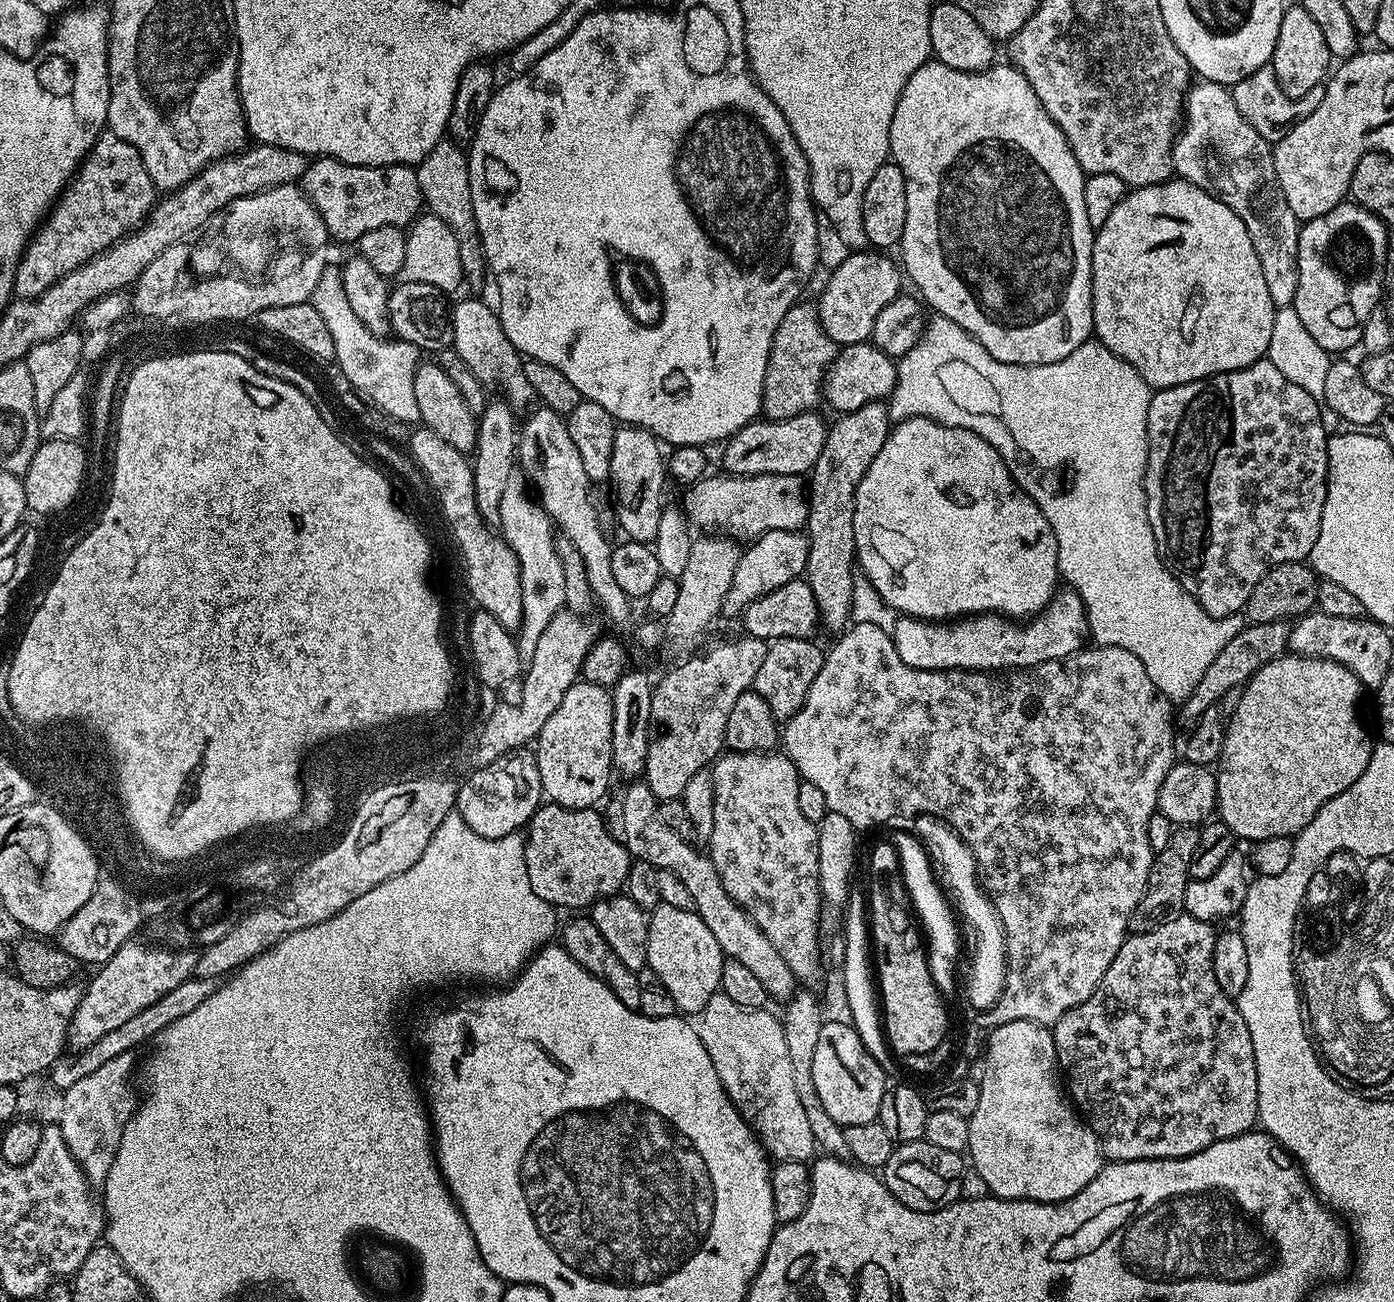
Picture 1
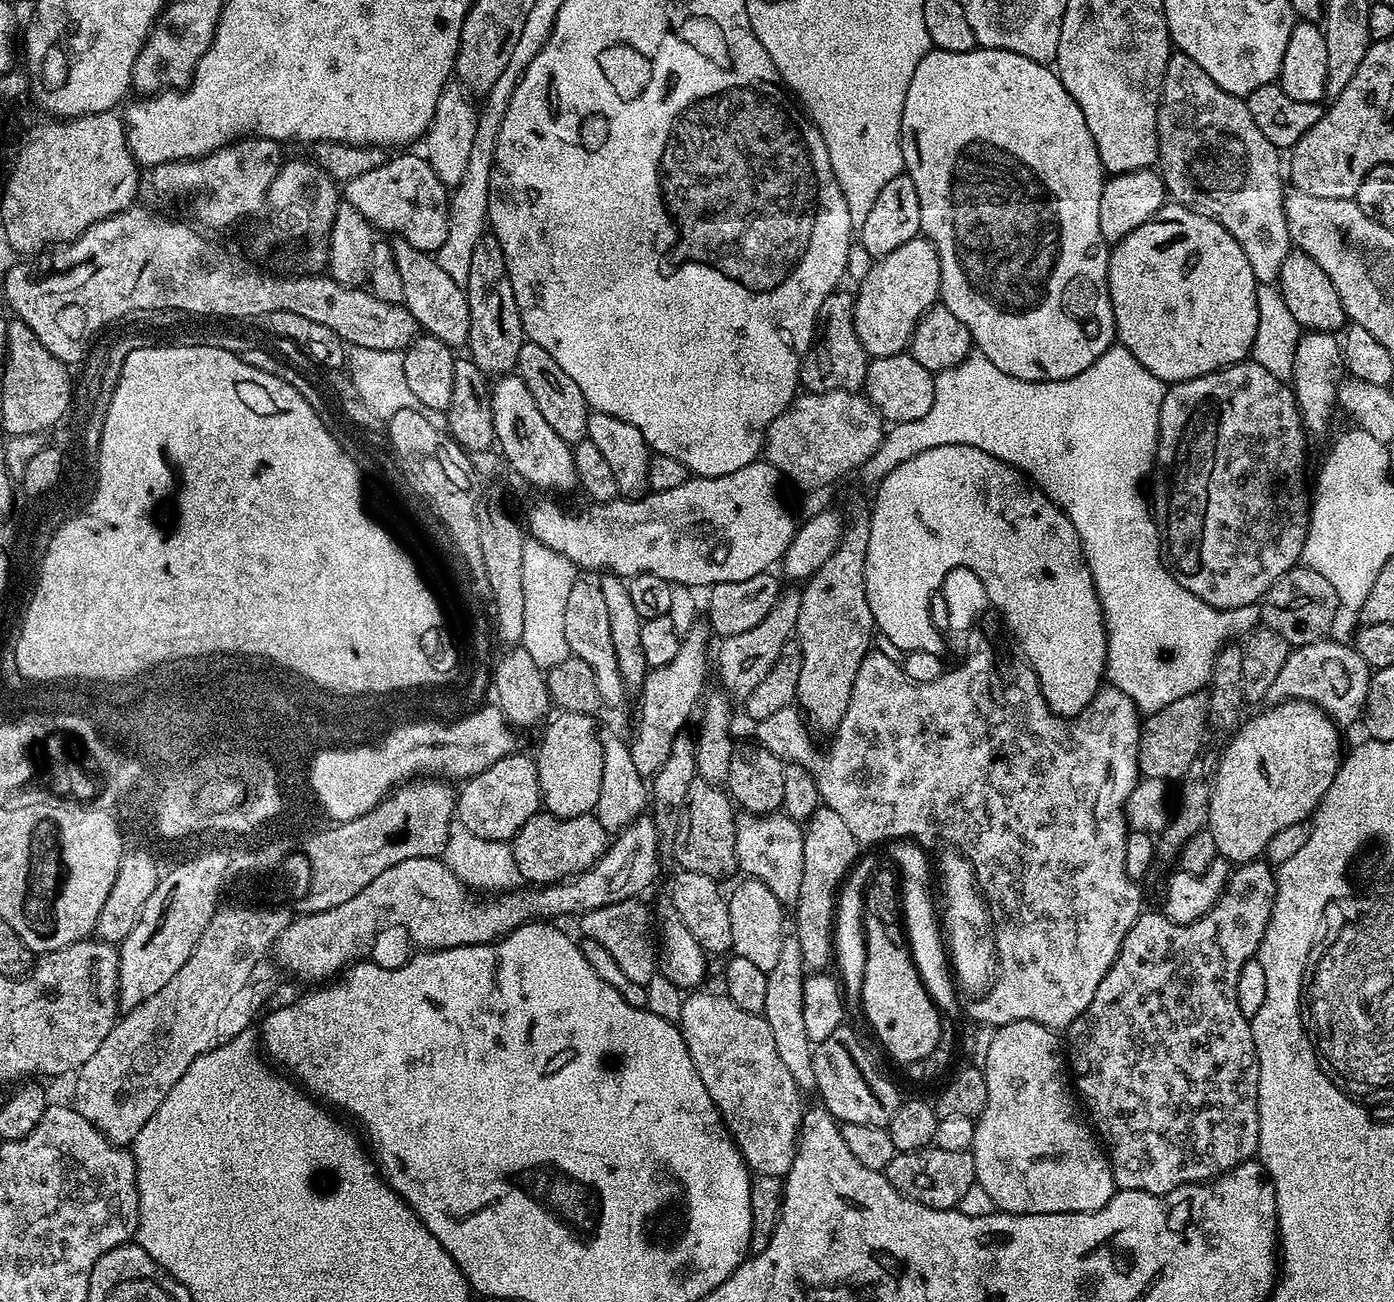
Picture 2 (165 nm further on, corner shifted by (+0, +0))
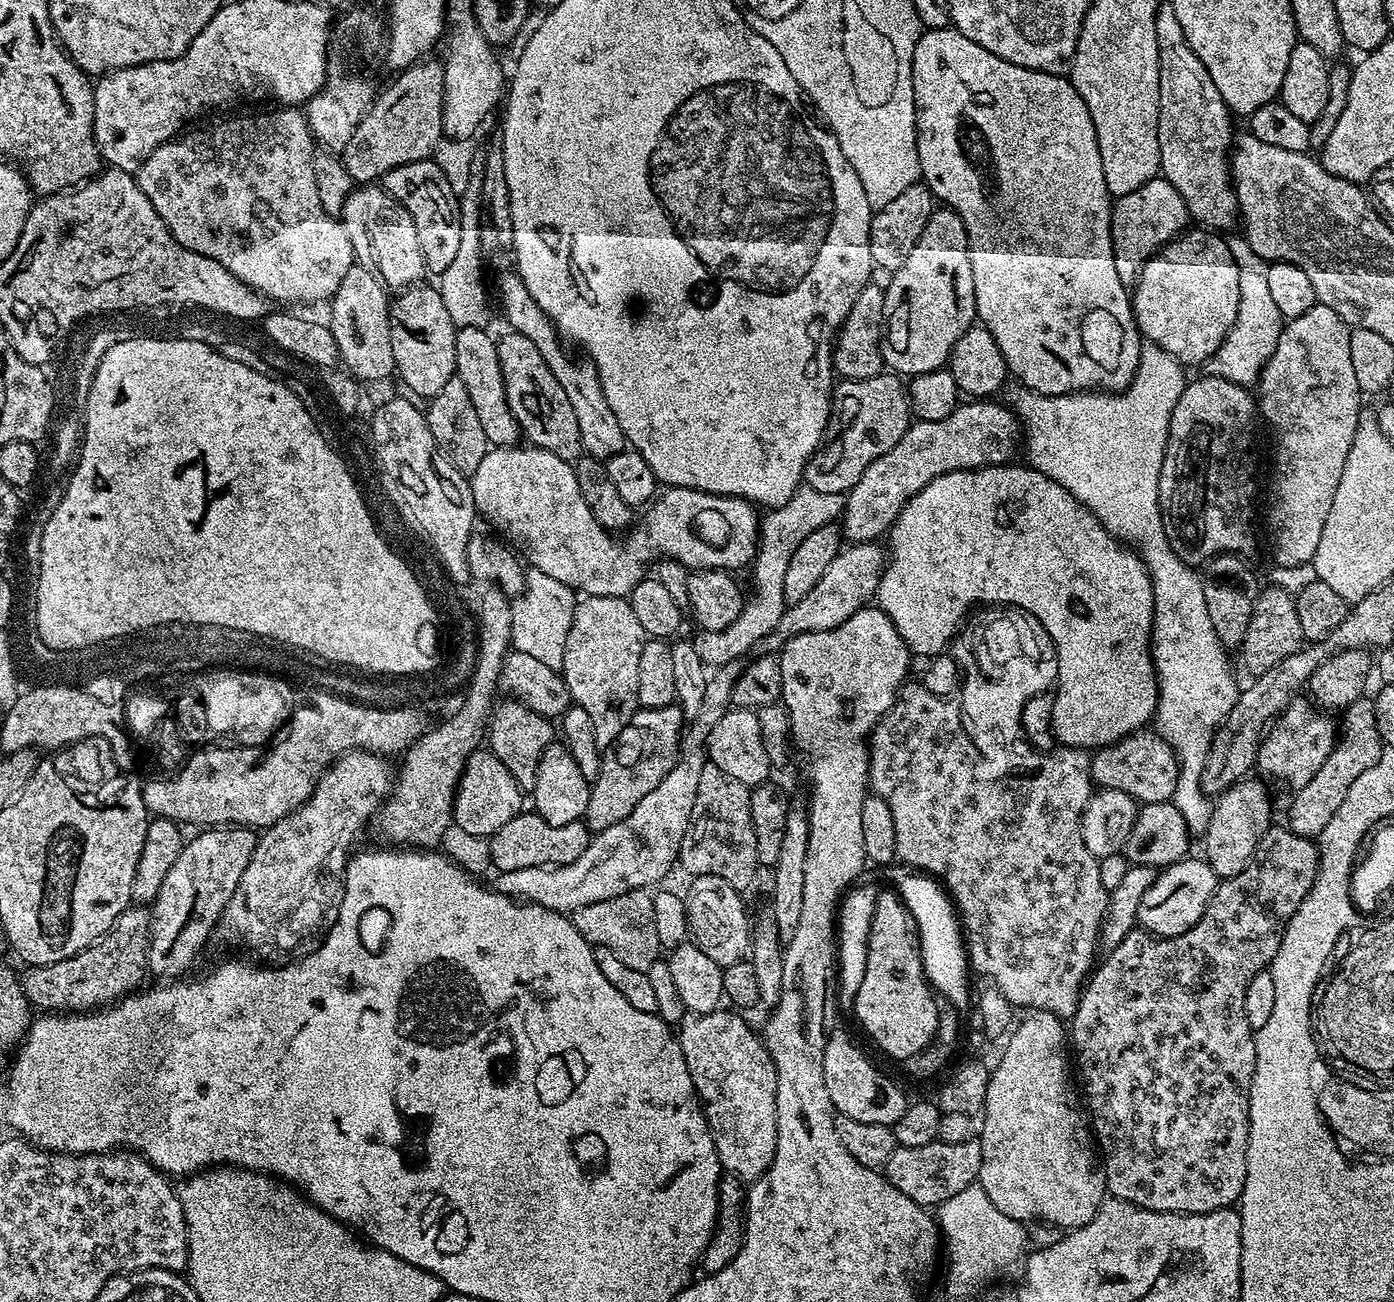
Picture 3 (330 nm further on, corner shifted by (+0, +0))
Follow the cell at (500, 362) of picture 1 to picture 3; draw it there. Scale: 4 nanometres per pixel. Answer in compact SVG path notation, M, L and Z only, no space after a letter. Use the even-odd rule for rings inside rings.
M375 183L353 187L342 213L342 223L357 257L369 252L376 259L375 271L389 289L403 290L416 286L426 276L424 251L418 246L418 230L414 230L414 218L382 186Z

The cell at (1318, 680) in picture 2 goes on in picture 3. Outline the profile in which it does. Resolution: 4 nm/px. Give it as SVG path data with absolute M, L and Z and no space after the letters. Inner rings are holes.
M1292 699L1283 712L1275 717L1274 723L1265 731L1256 755L1256 768L1261 777L1277 780L1288 790L1306 786L1314 774L1330 758L1338 743L1338 724L1331 720L1327 711L1321 710L1311 699Z

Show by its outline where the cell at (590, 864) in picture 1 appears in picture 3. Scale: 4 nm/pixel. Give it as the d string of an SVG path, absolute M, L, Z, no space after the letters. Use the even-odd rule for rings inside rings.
M522 810L502 830L488 837L492 868L497 873L510 870L526 870L526 866L546 866L547 864L569 864L586 850L590 839L590 829L584 820L566 822L566 826L550 826L534 810Z

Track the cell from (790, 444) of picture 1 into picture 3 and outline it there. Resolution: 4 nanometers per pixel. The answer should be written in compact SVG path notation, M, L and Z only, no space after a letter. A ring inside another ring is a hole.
M881 374L865 380L841 379L832 389L832 413L828 415L824 439L817 446L815 454L808 459L804 468L803 483L823 493L847 494L856 485L858 478L862 478L862 470L866 470L866 466L870 466L874 458L882 458L882 454L898 446L898 438L906 434L908 425L913 423L913 420L910 392L901 377L895 374Z

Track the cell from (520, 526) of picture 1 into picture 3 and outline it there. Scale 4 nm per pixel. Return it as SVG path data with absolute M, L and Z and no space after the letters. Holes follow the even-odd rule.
M534 566L529 567L524 574L524 591L512 600L512 648L530 654L546 666L563 669L566 634L570 634L577 603L573 588L550 578L550 574L542 574Z

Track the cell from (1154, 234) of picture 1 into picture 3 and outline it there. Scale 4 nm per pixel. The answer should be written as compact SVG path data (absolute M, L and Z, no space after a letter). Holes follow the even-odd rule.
M1212 230L1185 231L1164 245L1155 256L1148 259L1130 292L1132 316L1140 329L1141 337L1149 344L1157 344L1180 365L1204 366L1222 346L1227 332L1234 324L1238 313L1238 282L1241 265L1236 265L1223 235Z

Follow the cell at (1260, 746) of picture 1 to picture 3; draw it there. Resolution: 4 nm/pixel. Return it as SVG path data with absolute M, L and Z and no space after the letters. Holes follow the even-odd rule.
M1242 778L1215 797L1210 822L1202 834L1202 856L1208 861L1217 878L1227 878L1247 868L1258 842L1267 834L1273 823L1272 800L1268 797L1267 788L1269 785L1263 779L1252 779Z

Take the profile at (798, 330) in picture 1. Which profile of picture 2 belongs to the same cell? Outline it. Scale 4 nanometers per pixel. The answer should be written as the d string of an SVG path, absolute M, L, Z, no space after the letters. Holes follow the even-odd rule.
M844 291L832 292L826 302L822 302L820 316L823 319L818 324L818 335L800 363L800 384L809 392L860 392L863 389L870 357L862 342L858 342L858 334L854 330L856 301L853 293Z

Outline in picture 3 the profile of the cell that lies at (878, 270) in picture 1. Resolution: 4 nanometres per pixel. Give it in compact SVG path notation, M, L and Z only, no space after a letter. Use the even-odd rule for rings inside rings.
M947 206L937 207L922 230L910 258L901 268L892 273L890 286L884 289L884 323L880 349L884 368L901 378L911 378L941 371L952 357L954 346L966 330L977 323L976 299L974 298L974 270L970 270L968 235L962 218Z

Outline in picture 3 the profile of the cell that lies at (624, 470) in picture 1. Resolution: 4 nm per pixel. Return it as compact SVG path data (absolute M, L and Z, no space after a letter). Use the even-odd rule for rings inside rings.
M514 270L504 272L496 280L496 292L500 295L500 308L508 319L507 327L518 334L526 334L534 346L546 358L546 366L554 373L554 378L566 390L566 398L574 410L574 418L578 421L578 430L582 434L582 446L587 455L595 460L607 461L614 454L625 451L626 441L622 426L618 426L618 418L614 418L614 410L610 410L610 402L606 402L606 394L602 394L602 382L598 378L598 370L591 360L571 356L563 348L562 337L552 319L530 298L530 290L526 290L526 282Z

